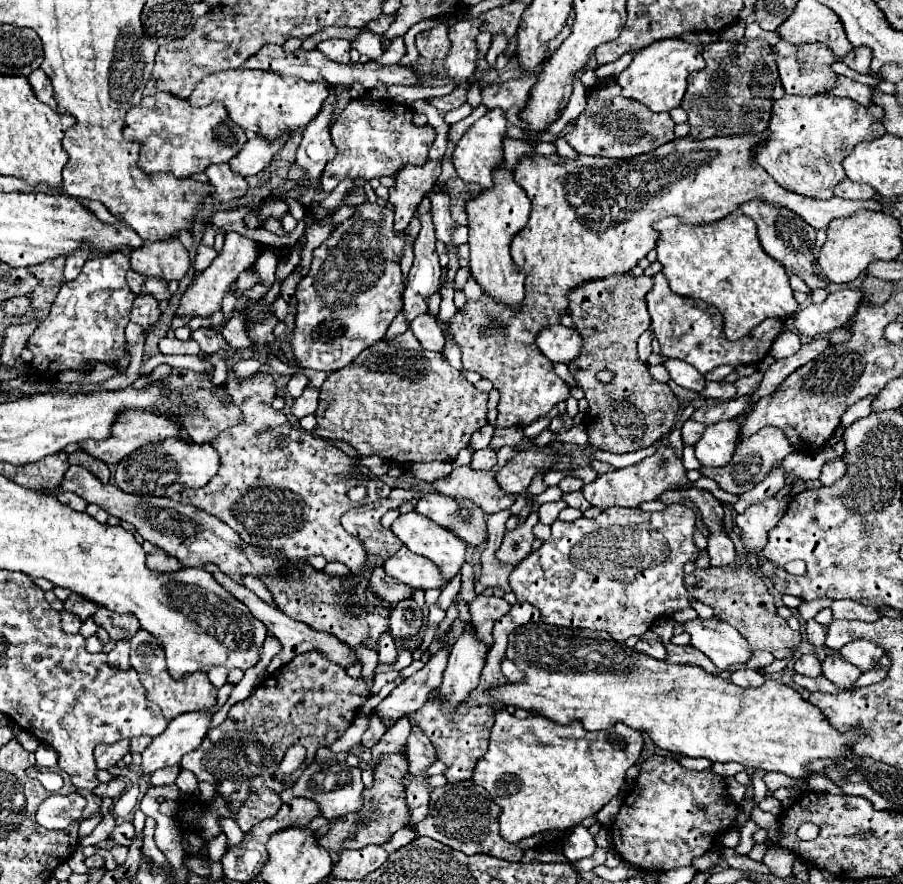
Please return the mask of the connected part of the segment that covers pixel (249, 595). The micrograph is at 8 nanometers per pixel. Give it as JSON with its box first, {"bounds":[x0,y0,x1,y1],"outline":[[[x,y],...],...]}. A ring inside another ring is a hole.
{"bounds":[207,566,359,674],"outline":[[[207,566],[207,572],[211,572],[213,578],[215,578],[229,594],[233,594],[239,602],[243,602],[243,604],[251,610],[251,614],[253,614],[257,620],[261,620],[261,622],[267,626],[267,630],[281,642],[281,646],[283,646],[281,652],[279,652],[279,654],[269,662],[269,666],[267,666],[267,672],[269,672],[269,674],[275,674],[275,670],[279,670],[281,666],[285,666],[287,662],[291,662],[295,656],[305,654],[305,652],[309,652],[309,650],[321,652],[325,658],[329,658],[331,662],[335,662],[335,664],[339,664],[339,666],[343,666],[343,668],[349,668],[351,664],[359,662],[357,654],[355,654],[351,648],[347,648],[343,642],[339,642],[335,636],[329,636],[329,634],[325,634],[325,632],[317,632],[317,630],[305,626],[303,622],[295,622],[295,620],[287,618],[283,612],[279,612],[277,608],[273,608],[273,606],[265,604],[261,598],[257,598],[257,596],[255,596],[251,590],[247,590],[243,584],[235,584],[235,582],[231,582],[231,578],[227,578],[225,574],[219,574],[219,570],[215,570],[215,566]]]}

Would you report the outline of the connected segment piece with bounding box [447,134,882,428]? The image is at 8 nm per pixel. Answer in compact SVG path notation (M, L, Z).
M743 134L743 136L721 136L711 140L691 140L691 138L675 138L659 150L651 150L647 154L627 158L627 160L613 160L603 156L579 156L577 160L563 160L559 154L553 156L521 156L515 168L515 180L523 186L531 200L531 218L525 230L521 230L513 242L511 252L513 260L525 272L525 300L521 302L519 310L507 308L487 292L481 294L479 302L467 300L467 304L457 310L451 318L447 332L451 334L453 342L461 348L463 366L467 370L475 370L481 378L491 380L493 386L499 390L499 404L497 404L497 426L529 426L531 422L545 416L553 406L569 398L569 386L555 374L553 363L545 357L535 338L545 326L559 324L559 318L567 314L567 294L573 288L579 288L583 282L595 278L609 278L615 274L631 272L641 258L645 258L657 242L657 232L653 230L653 222L677 216L685 224L713 224L749 200L763 200L767 204L787 208L801 216L807 224L815 230L827 228L831 220L845 218L855 214L861 208L881 211L882 205L877 200L855 202L833 196L829 200L815 200L805 198L781 188L763 166L755 162L755 148L767 140L767 134Z

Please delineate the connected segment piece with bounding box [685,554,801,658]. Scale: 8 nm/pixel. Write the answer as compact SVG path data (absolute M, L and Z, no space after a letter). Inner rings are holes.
M737 554L731 566L695 568L693 574L685 576L685 586L695 600L711 606L717 618L735 626L739 634L743 634L751 650L767 650L775 658L785 658L789 652L795 652L799 648L801 634L791 630L787 620L777 616L773 596L769 594L763 578L755 574L749 554Z

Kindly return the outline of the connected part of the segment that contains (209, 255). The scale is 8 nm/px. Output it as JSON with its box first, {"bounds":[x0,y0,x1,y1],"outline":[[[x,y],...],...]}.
{"bounds":[193,244,217,274],"outline":[[[199,244],[197,256],[195,256],[195,264],[193,264],[195,274],[199,274],[199,270],[205,270],[205,268],[213,262],[215,256],[217,256],[217,252],[215,252],[213,248],[209,248],[209,246],[205,246],[205,244]]]}

